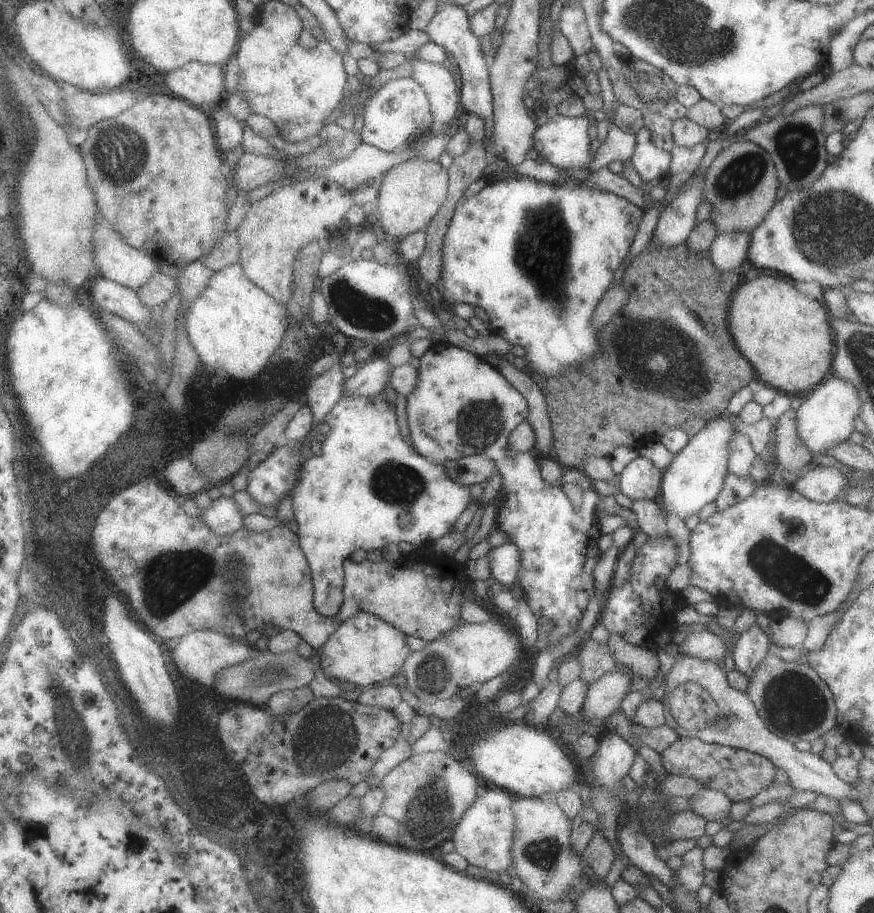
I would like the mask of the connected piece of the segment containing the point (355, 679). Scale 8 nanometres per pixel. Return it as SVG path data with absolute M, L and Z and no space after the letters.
M358 612L342 622L318 650L320 661L317 666L337 685L348 682L356 684L358 689L370 687L401 673L402 664L410 652L404 635L390 622L384 622L374 614Z

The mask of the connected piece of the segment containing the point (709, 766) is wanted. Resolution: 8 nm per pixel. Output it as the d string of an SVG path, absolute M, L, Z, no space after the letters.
M678 737L678 740L668 746L661 756L665 772L692 778L700 782L705 789L719 790L730 798L730 802L745 802L751 800L759 792L768 788L776 776L777 768L765 756L748 752L742 748L708 743L696 737Z

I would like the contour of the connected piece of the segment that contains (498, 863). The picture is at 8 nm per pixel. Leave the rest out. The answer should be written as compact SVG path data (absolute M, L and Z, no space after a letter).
M489 785L486 792L475 798L462 814L450 838L454 842L454 851L469 864L484 868L490 874L505 875L506 868L513 864L512 840L516 822L516 816L512 812L513 798L514 795L507 790Z

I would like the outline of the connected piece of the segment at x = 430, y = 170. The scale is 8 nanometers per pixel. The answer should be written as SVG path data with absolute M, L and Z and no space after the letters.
M412 158L390 168L381 176L375 221L388 238L397 242L430 224L447 197L449 176L437 160Z

